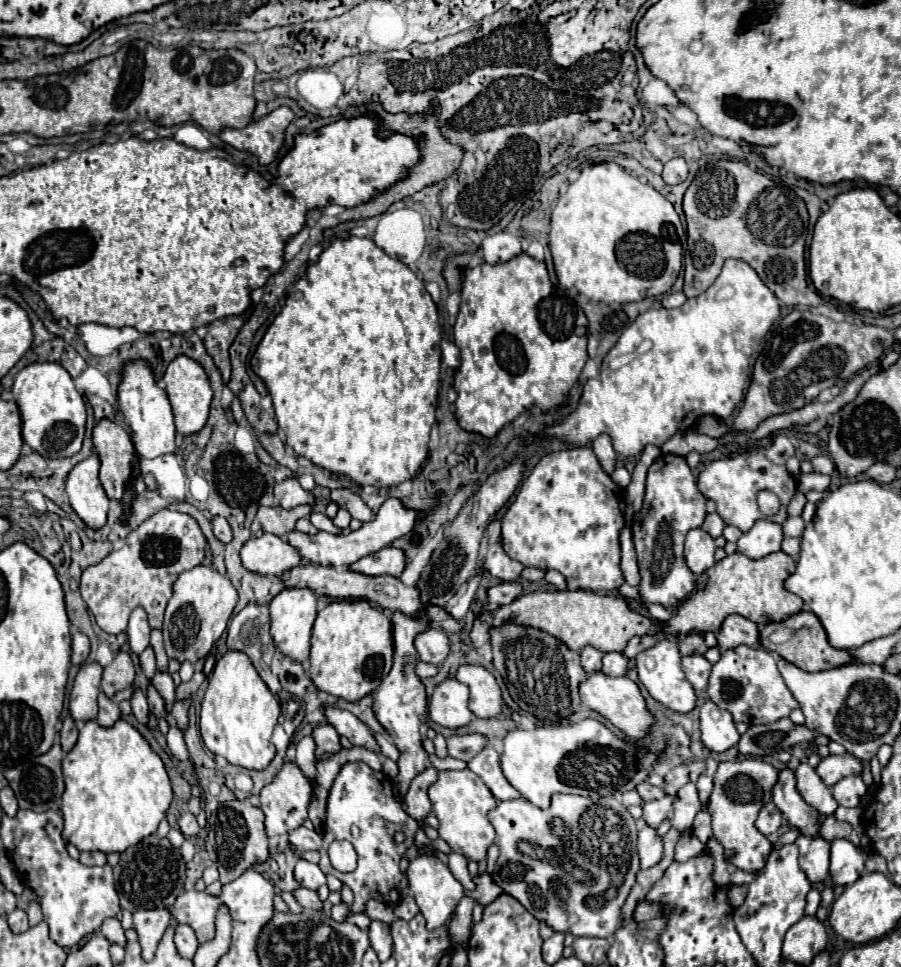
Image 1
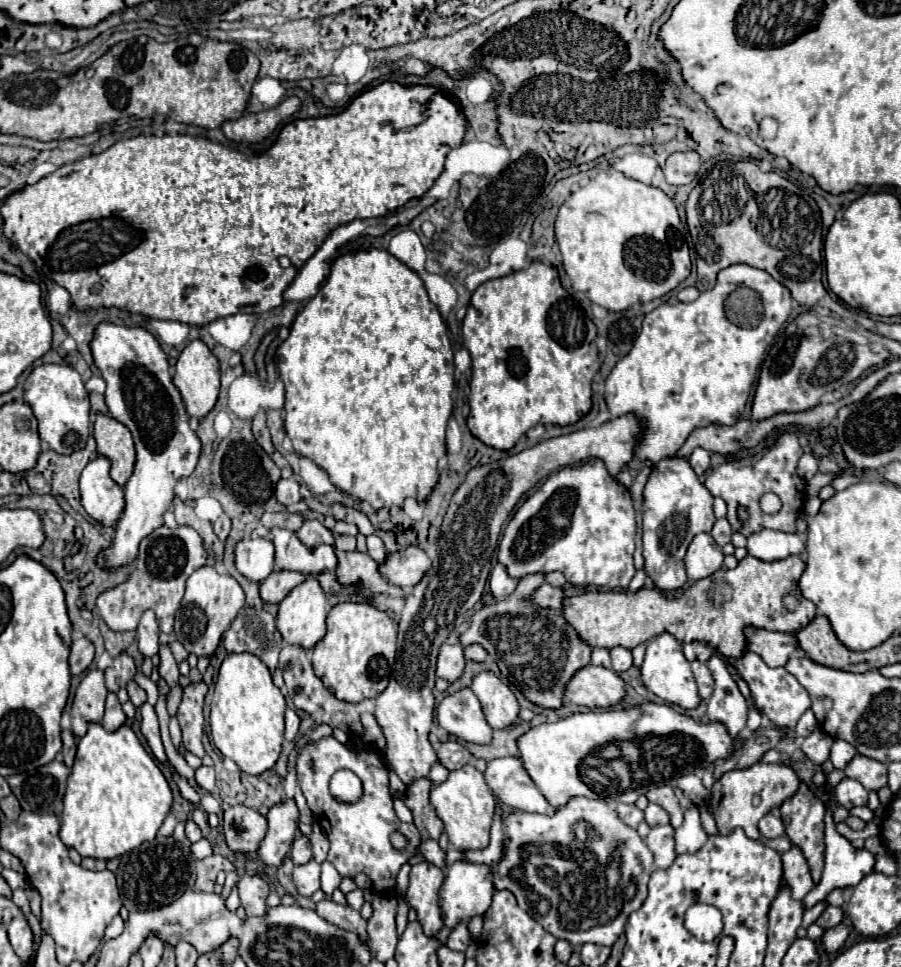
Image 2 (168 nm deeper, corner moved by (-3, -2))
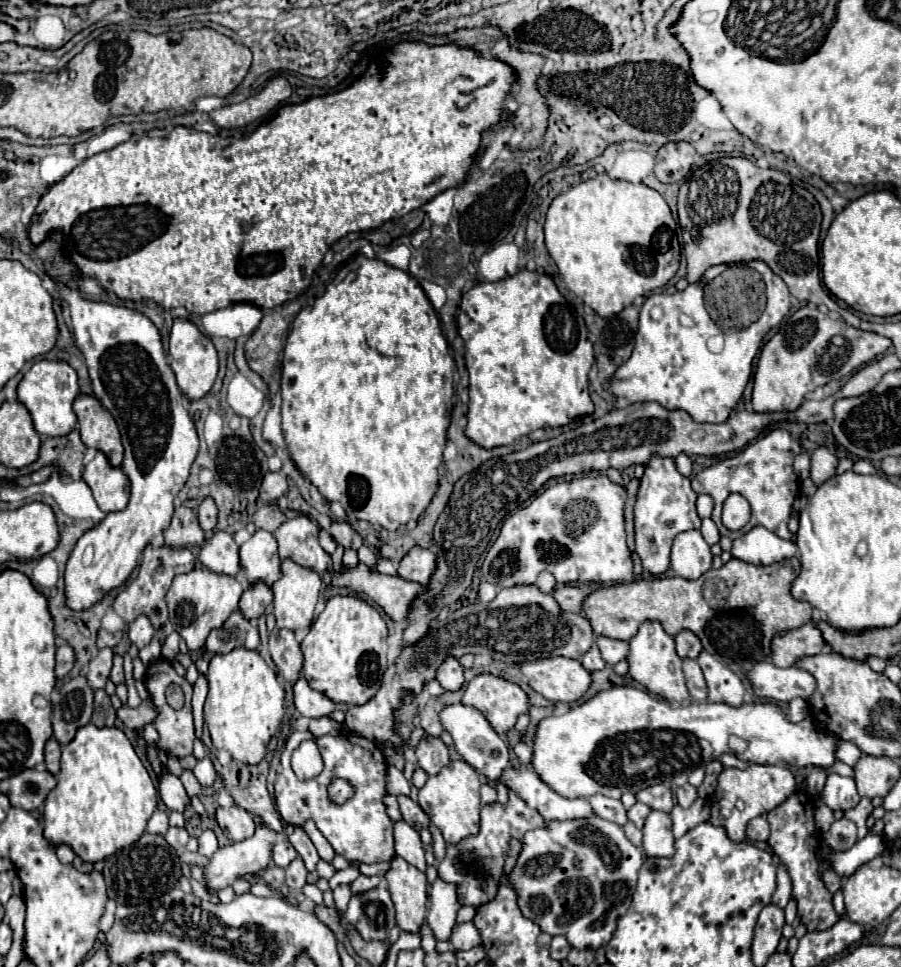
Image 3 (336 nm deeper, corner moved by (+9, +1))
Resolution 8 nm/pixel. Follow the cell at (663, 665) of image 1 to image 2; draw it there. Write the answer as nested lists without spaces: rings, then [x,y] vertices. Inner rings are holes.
[[[663,632],[647,642],[645,660],[641,666],[641,678],[643,678],[643,684],[651,692],[655,692],[659,698],[663,698],[669,704],[675,704],[681,708],[695,708],[701,702],[701,698],[697,694],[691,666],[689,666],[687,658],[683,656],[681,642],[677,642],[669,632]]]

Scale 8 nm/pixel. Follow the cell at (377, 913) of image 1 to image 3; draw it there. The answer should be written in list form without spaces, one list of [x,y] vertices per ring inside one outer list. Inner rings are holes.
[[[339,885],[335,891],[333,891],[333,897],[335,897],[335,907],[339,911],[345,911],[347,909],[347,903],[351,899],[351,891],[349,891],[349,885]]]

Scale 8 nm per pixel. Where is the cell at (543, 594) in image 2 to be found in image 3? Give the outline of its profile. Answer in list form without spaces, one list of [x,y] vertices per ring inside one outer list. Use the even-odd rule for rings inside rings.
[[[557,585],[551,595],[555,597],[555,601],[563,611],[573,611],[573,613],[581,611],[581,603],[585,599],[585,593],[573,585]]]

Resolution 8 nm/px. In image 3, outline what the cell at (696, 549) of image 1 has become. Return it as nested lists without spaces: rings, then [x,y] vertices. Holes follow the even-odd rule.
[[[701,531],[679,533],[671,547],[671,569],[683,579],[699,579],[711,569],[711,549]]]

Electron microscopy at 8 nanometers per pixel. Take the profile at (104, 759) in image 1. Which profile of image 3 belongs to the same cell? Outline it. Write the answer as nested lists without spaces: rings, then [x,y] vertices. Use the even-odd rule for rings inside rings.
[[[87,723],[85,727],[79,727],[75,739],[61,749],[61,771],[57,775],[57,785],[45,801],[43,835],[53,845],[69,845],[83,861],[97,863],[111,857],[117,849],[139,841],[155,809],[157,789],[127,735],[119,727],[95,727],[93,723]]]

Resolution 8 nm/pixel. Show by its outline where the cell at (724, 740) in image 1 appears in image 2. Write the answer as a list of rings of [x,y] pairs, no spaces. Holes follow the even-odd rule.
[[[713,654],[707,666],[715,680],[715,692],[707,704],[707,716],[709,720],[719,720],[727,724],[731,736],[739,736],[739,732],[743,732],[747,726],[747,700],[741,694],[739,686],[735,686],[735,680],[723,656]]]

